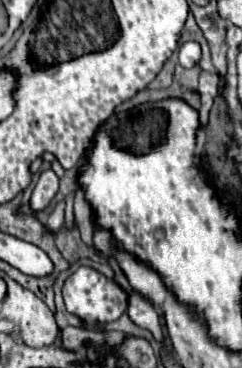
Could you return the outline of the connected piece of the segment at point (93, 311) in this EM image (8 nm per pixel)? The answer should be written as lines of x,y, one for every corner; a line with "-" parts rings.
84,265
78,267
64,281
62,297
64,297
68,313
80,317
86,325
102,325
102,323
116,321
126,311
126,307
128,307
128,295
114,279
108,279
100,271
96,271
92,267
84,267

